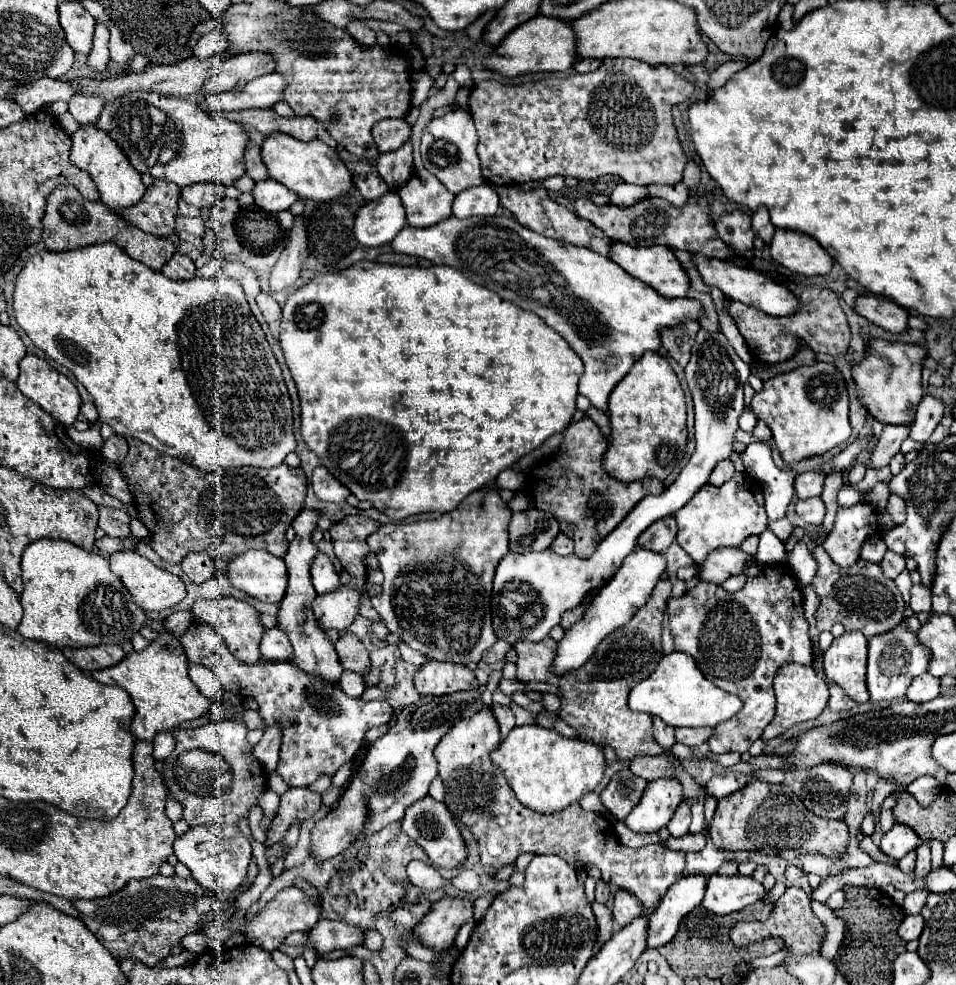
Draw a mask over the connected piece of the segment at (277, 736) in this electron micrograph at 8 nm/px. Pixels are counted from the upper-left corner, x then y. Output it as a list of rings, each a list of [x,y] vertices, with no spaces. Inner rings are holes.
[[[274,724],[264,730],[262,740],[254,746],[254,756],[260,760],[260,764],[266,768],[266,772],[274,772],[278,764],[278,752],[280,752],[280,740],[282,740],[282,726]]]

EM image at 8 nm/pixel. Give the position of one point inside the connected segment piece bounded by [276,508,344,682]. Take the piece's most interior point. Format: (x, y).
(313, 652)

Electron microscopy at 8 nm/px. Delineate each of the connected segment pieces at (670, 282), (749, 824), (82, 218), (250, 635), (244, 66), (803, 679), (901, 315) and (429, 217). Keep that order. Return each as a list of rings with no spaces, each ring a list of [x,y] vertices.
[[[612,242],[610,260],[616,262],[620,268],[624,268],[630,276],[652,286],[656,292],[660,292],[666,298],[684,298],[690,288],[690,282],[682,264],[676,260],[674,252],[666,246],[632,246],[626,242]]]
[[[754,780],[746,788],[718,800],[710,838],[716,848],[728,852],[748,850],[774,856],[784,850],[796,850],[798,854],[820,852],[826,858],[838,860],[848,848],[850,830],[844,820],[826,820],[810,814],[790,788]]]
[[[60,186],[48,196],[46,216],[42,220],[44,224],[44,246],[50,252],[66,252],[80,246],[92,246],[100,242],[114,242],[120,246],[130,258],[146,264],[152,270],[160,270],[166,260],[170,260],[176,252],[172,240],[152,236],[148,232],[142,232],[138,226],[126,222],[118,214],[114,214],[106,204],[102,202],[90,202],[80,196],[80,192],[74,186]]]
[[[218,598],[218,600],[198,600],[192,606],[194,618],[212,624],[224,638],[230,648],[230,652],[244,664],[256,664],[260,662],[260,640],[264,634],[264,626],[260,622],[260,616],[256,608],[252,608],[248,602],[236,600],[236,598]]]
[[[250,52],[250,54],[240,54],[236,58],[226,60],[214,76],[208,78],[208,82],[202,86],[204,92],[222,92],[222,90],[232,90],[238,80],[250,82],[258,76],[270,74],[276,68],[276,60],[272,52]]]
[[[788,662],[784,666],[780,666],[780,670],[776,672],[774,678],[774,692],[776,692],[776,716],[774,720],[764,728],[762,732],[762,740],[770,740],[778,734],[782,734],[784,730],[792,728],[798,722],[806,722],[816,718],[828,704],[828,688],[826,682],[814,672],[814,668],[808,664],[796,664],[796,662]]]
[[[858,296],[854,312],[892,334],[900,334],[908,328],[908,312],[896,302],[880,296]]]
[[[416,170],[398,194],[410,226],[426,228],[452,216],[454,194],[450,194],[450,190],[446,190],[446,186],[428,170]]]

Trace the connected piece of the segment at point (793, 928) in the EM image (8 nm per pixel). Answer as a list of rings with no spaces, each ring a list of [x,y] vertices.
[[[786,888],[786,892],[782,894],[782,898],[776,902],[776,908],[772,912],[772,916],[766,922],[736,922],[730,930],[730,940],[736,946],[746,946],[770,936],[780,936],[784,940],[784,946],[788,948],[788,954],[818,954],[820,952],[820,940],[824,936],[824,926],[822,922],[814,916],[812,908],[810,908],[810,900],[808,894],[802,888]]]

